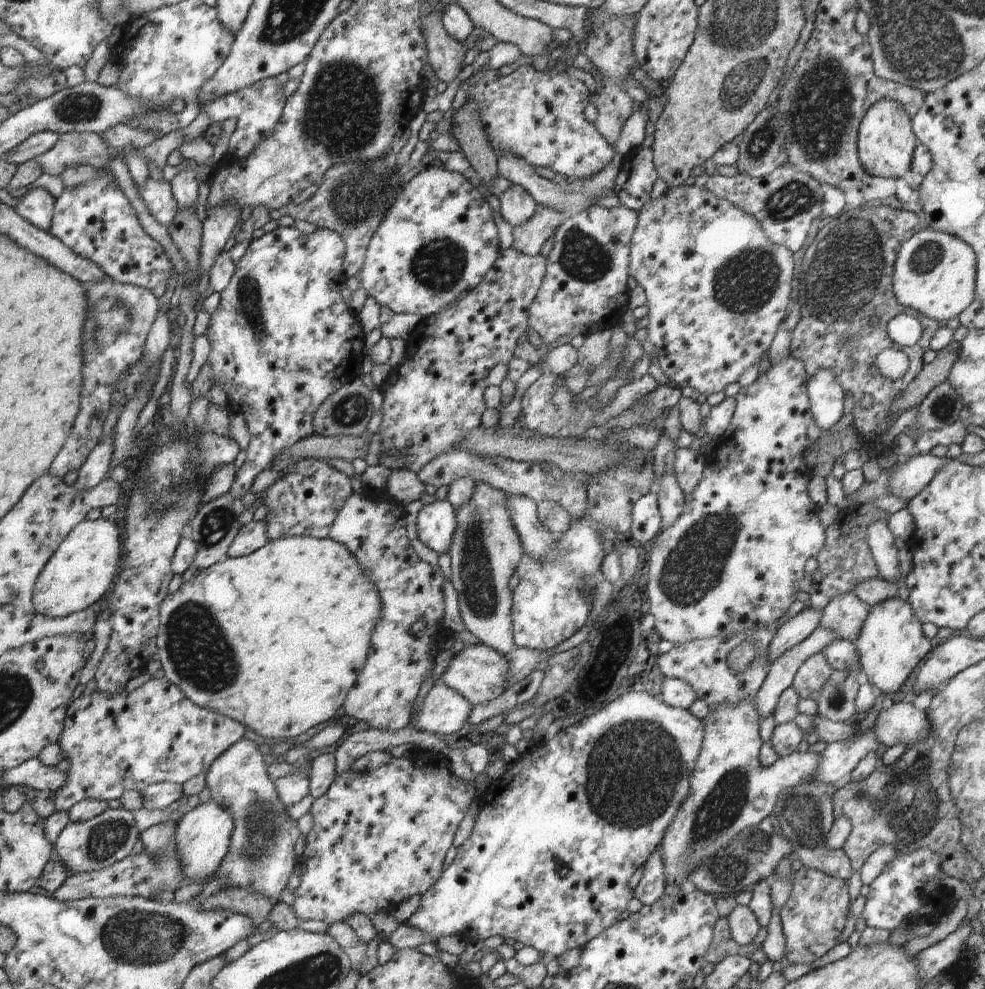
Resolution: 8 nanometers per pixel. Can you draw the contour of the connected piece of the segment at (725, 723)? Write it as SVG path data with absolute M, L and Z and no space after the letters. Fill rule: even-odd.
M744 698L736 706L722 704L711 708L702 719L704 740L696 766L688 778L690 792L659 844L664 854L666 885L680 886L696 868L696 864L728 846L742 830L755 827L770 817L782 790L814 780L814 772L820 762L817 746L804 753L782 756L770 768L760 764L759 752L763 740L759 733L760 716L754 702L755 698Z

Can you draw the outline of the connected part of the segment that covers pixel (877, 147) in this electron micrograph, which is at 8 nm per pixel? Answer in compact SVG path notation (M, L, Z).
M884 98L872 104L866 111L859 126L857 150L860 162L868 174L902 181L910 170L916 145L917 140L911 127L911 118L902 104L896 100Z

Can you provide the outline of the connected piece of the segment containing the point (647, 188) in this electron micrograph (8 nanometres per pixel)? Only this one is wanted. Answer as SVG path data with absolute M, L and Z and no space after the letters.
M638 146L623 156L620 172L614 180L612 190L618 196L620 205L638 212L650 201L650 192L658 180L653 152L650 147Z

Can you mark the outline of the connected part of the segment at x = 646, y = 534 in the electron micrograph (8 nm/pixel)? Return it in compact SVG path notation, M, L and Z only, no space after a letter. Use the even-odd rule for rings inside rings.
M656 491L638 500L633 506L632 514L632 543L645 544L658 536L662 528Z

